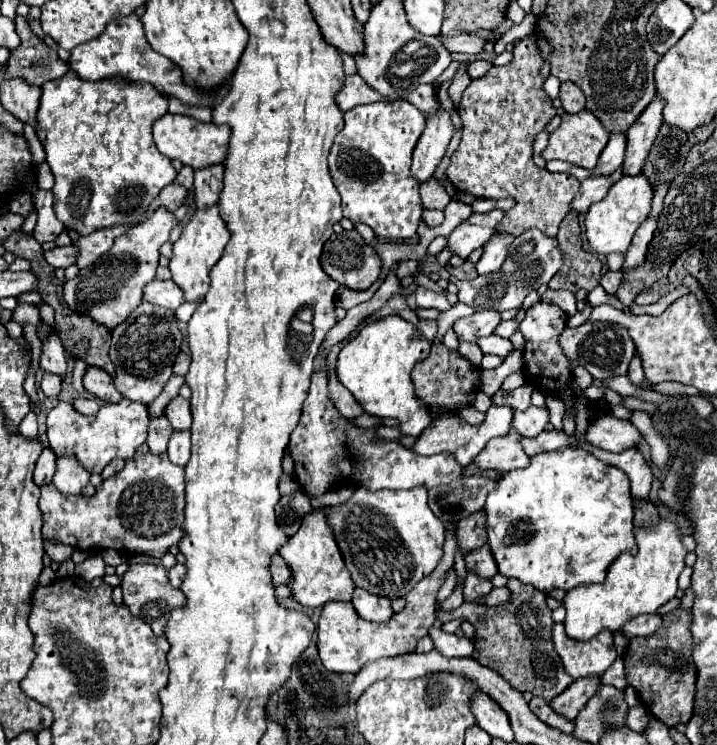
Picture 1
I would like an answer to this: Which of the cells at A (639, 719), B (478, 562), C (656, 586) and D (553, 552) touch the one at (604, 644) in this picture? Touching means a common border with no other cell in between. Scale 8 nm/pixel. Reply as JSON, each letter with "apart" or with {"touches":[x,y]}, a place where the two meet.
{"A":"apart","B":"apart","C":{"touches":[583,640]},"D":"apart"}

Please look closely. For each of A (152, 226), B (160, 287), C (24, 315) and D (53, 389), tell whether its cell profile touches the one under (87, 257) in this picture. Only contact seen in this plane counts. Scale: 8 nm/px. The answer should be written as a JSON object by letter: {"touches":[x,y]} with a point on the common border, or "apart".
{"A":{"touches":[104,252]},"B":"apart","C":"apart","D":"apart"}

